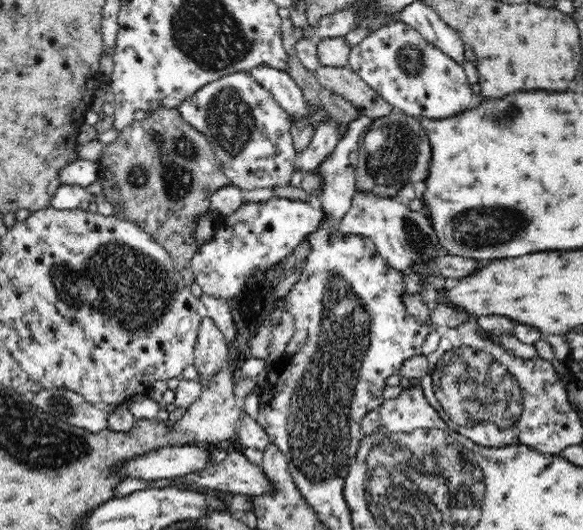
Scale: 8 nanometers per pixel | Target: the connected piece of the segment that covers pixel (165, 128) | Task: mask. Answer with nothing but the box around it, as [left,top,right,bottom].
[99,107,232,271]

